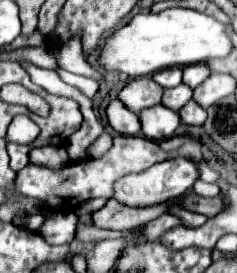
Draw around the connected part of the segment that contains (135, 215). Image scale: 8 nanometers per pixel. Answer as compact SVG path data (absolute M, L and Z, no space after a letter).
M108 199L100 211L92 213L92 221L96 227L102 229L130 231L138 225L144 225L160 217L162 213L168 213L168 209L170 209L170 201L152 207L128 207L128 205L120 205L120 201L116 199Z

